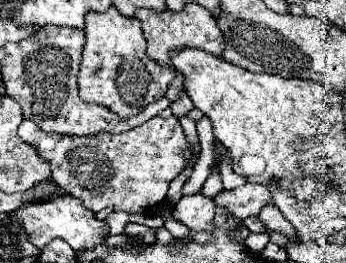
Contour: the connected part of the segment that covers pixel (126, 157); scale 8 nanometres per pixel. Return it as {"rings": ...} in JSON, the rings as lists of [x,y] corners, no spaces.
{"rings":[[[154,116],[144,126],[132,128],[120,136],[106,132],[94,136],[60,136],[44,132],[32,120],[24,120],[18,134],[52,164],[52,180],[94,212],[102,208],[130,214],[156,210],[166,200],[170,182],[186,168],[192,156],[184,130],[174,116]]]}

